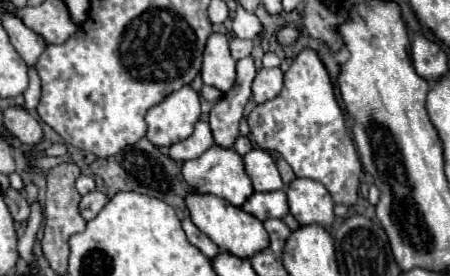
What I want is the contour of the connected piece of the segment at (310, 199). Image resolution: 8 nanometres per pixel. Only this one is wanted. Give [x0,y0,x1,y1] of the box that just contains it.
[287,177,335,227]

